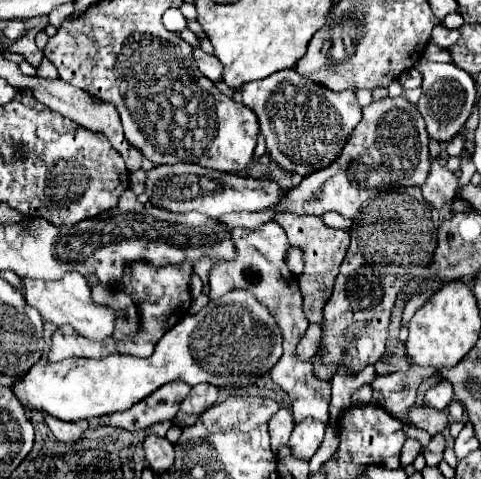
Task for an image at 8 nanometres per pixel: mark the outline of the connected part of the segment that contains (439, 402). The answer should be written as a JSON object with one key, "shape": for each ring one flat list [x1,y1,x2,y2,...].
{"shape":[[440,380,436,386,432,386,426,392,424,406,430,406,430,408,436,408,436,410,446,410,448,404,452,402,452,396,454,396,452,384,448,384,446,380]]}

